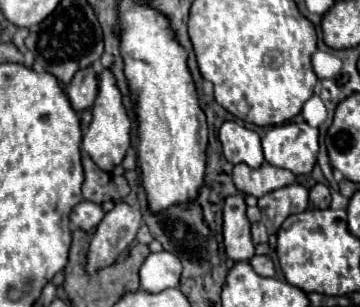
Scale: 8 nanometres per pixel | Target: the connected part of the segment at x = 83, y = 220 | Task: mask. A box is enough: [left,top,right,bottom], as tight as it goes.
[70,201,104,231]

